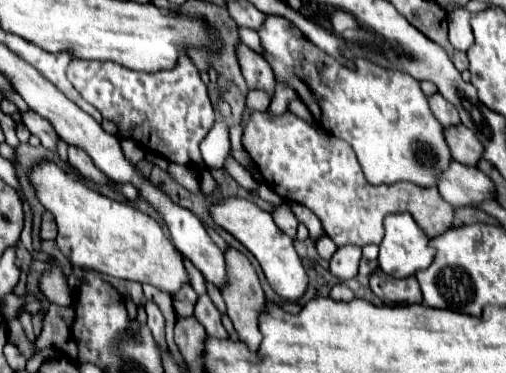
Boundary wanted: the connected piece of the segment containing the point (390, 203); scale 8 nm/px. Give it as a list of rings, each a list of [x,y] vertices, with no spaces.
[[[291,111],[275,119],[269,119],[265,113],[253,113],[243,133],[243,147],[255,161],[265,183],[277,191],[281,199],[293,199],[309,207],[337,247],[343,243],[355,243],[359,247],[381,243],[383,219],[389,213],[409,211],[429,237],[437,237],[453,225],[455,207],[443,201],[437,187],[425,189],[403,181],[379,187],[367,183],[351,145],[335,137],[327,139],[319,135],[313,125]]]

